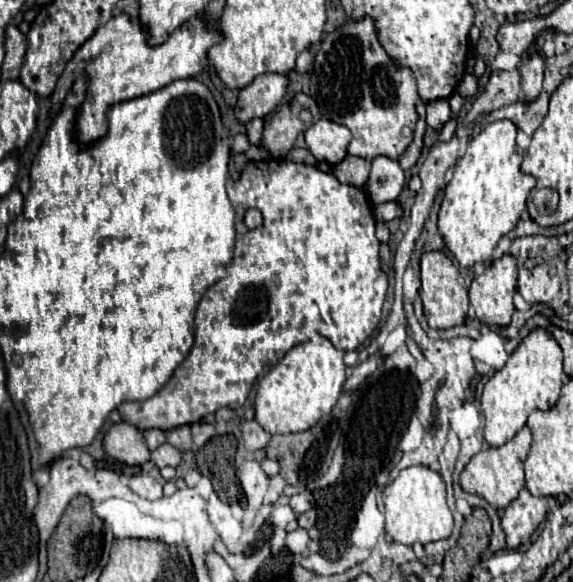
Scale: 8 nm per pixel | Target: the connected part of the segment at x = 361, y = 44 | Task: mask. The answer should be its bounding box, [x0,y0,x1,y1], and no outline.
[311,18,419,162]

